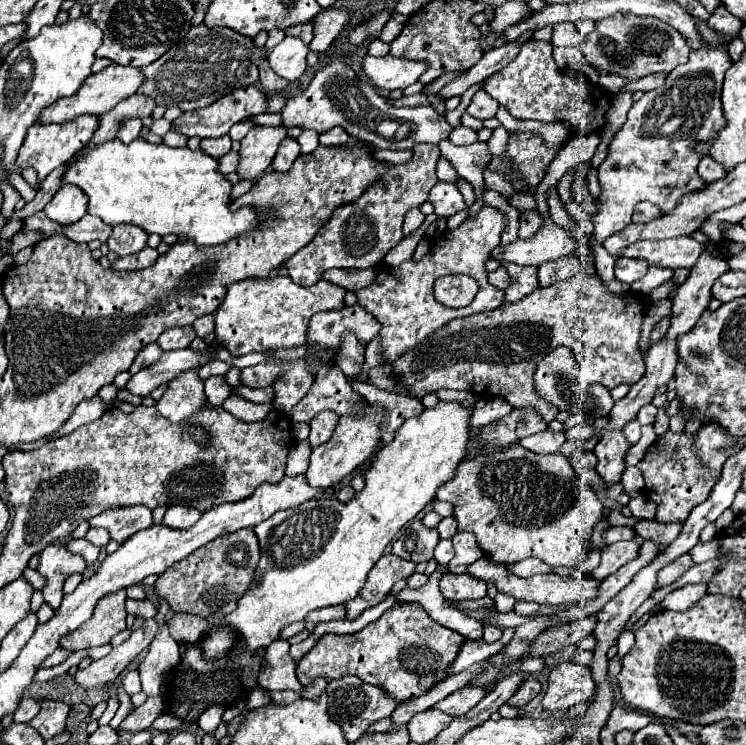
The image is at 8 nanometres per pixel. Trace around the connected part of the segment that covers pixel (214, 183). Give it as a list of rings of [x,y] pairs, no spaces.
[[[136,137],[132,143],[122,143],[120,139],[110,139],[94,147],[80,149],[74,161],[66,167],[62,185],[76,185],[88,195],[88,213],[100,217],[108,225],[132,223],[142,227],[146,233],[158,235],[186,235],[196,241],[196,245],[220,245],[230,241],[250,229],[256,229],[256,223],[262,221],[252,209],[230,209],[230,189],[232,185],[216,171],[218,161],[206,155],[204,151],[192,151],[188,147],[172,149],[168,145],[152,145],[142,137]]]

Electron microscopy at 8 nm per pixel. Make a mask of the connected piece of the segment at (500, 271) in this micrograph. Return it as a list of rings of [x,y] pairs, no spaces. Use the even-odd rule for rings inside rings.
[[[500,265],[496,271],[488,273],[488,281],[490,281],[496,289],[506,289],[506,287],[508,287],[508,273],[506,273],[506,269]]]

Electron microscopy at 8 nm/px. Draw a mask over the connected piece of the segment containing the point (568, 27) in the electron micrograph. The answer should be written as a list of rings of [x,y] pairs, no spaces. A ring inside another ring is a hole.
[[[560,23],[552,27],[552,39],[550,43],[554,47],[566,47],[566,45],[580,45],[582,35],[576,29],[576,23]]]

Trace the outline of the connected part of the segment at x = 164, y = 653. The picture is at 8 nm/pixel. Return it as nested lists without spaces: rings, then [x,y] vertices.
[[[156,593],[156,597],[158,597],[156,621],[160,623],[160,631],[158,631],[156,639],[152,641],[148,655],[138,665],[142,691],[146,695],[162,695],[162,673],[172,669],[180,661],[178,643],[170,637],[168,625],[166,625],[166,615],[168,615],[170,607],[158,593]]]

